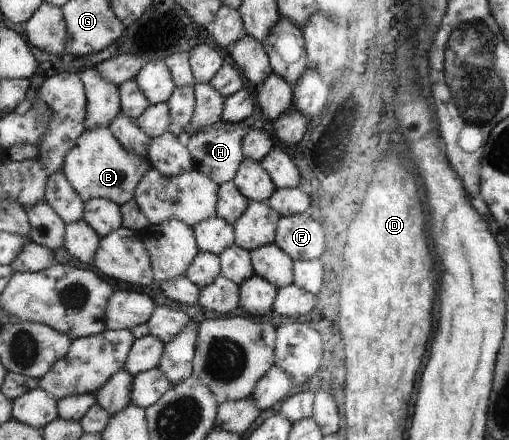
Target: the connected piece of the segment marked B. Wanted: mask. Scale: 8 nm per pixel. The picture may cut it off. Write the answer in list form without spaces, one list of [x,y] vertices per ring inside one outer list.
[[[108,127],[87,129],[67,153],[63,172],[86,203],[92,198],[104,198],[120,206],[135,199],[135,189],[151,168],[147,158],[126,149]]]

